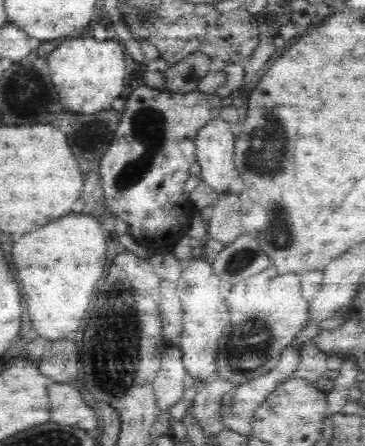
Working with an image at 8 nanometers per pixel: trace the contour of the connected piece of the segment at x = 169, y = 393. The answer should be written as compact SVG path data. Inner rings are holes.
M166 345L164 355L161 357L161 368L154 380L156 406L161 414L182 399L182 393L187 384L188 374L182 364L181 349Z

